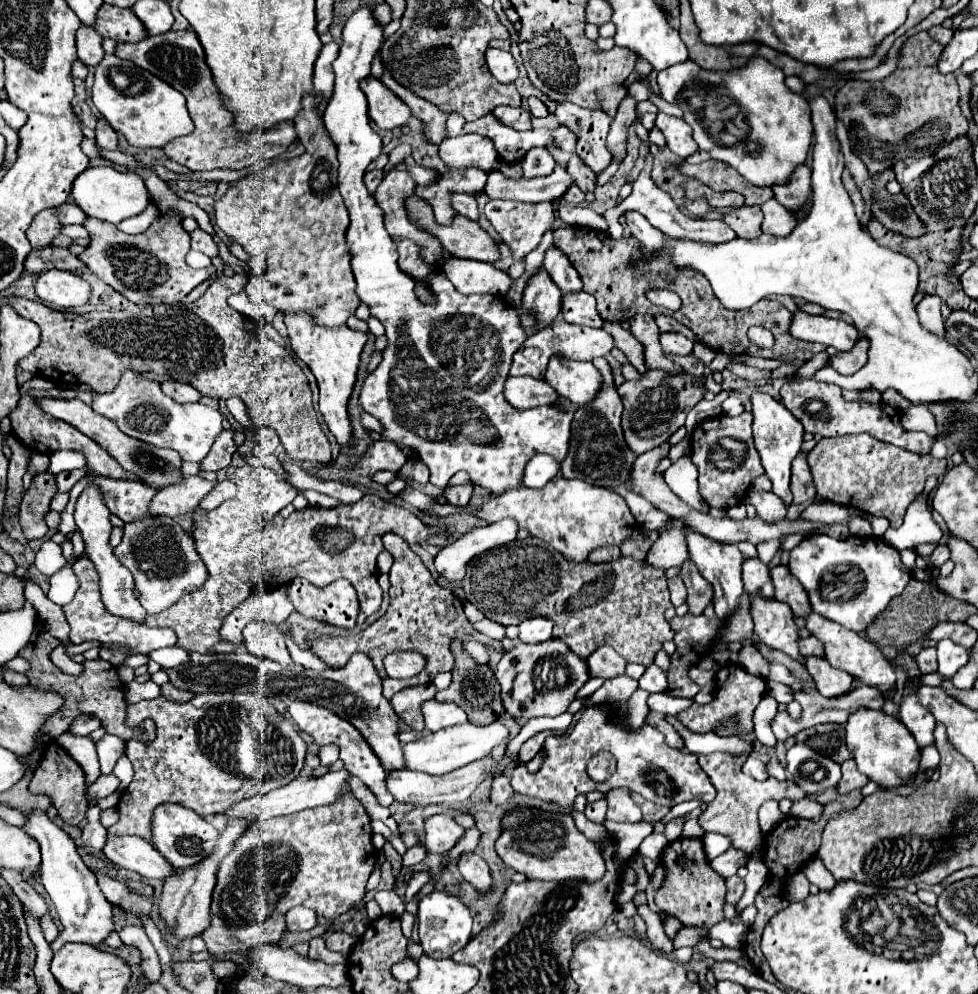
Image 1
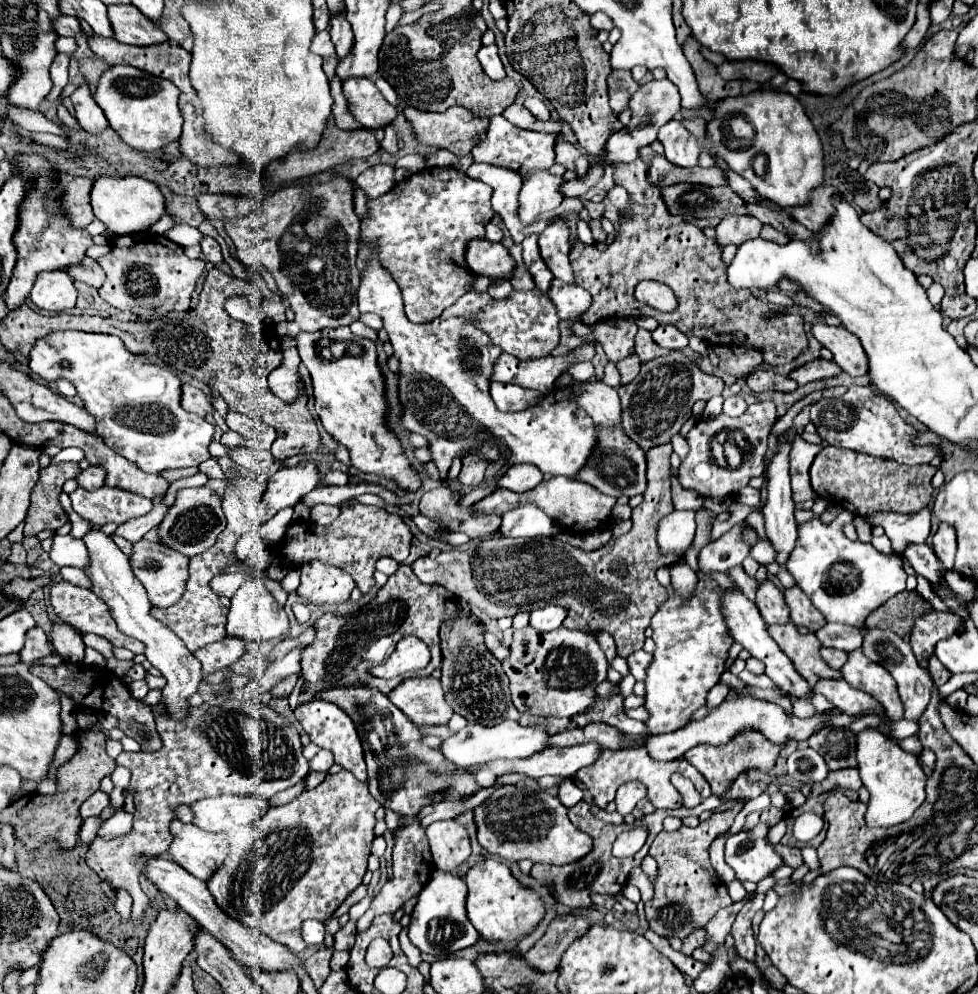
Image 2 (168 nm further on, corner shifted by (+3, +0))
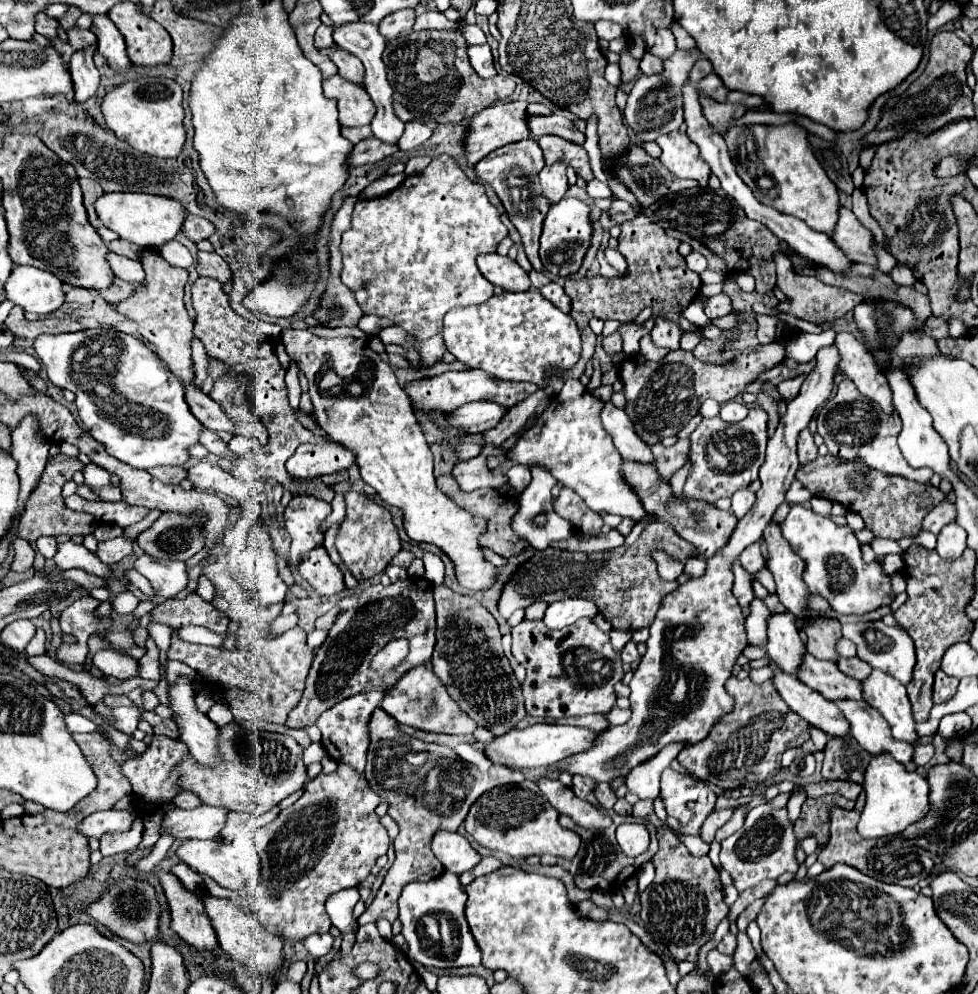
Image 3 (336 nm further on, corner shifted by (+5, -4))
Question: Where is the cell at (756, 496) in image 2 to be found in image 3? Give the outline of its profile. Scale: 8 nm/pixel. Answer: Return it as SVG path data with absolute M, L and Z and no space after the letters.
M741 489L733 495L733 505L731 505L731 511L735 513L737 519L741 519L755 503L755 493L749 491L749 489Z

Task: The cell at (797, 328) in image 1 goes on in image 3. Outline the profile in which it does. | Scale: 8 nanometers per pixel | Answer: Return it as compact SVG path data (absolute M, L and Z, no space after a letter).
M839 333L835 345L839 347L841 353L839 371L845 377L849 377L867 399L879 403L879 407L887 411L887 415L891 415L895 411L891 399L891 387L887 383L885 373L871 355L869 347L857 341L851 333Z

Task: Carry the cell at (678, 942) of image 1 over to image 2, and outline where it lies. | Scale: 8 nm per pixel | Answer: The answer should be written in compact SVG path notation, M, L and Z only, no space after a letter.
M743 899L743 901L739 901L739 903L733 903L733 905L729 905L729 907L717 911L717 915L703 927L703 931L705 931L705 935L707 935L707 943L703 945L705 951L713 953L713 951L717 951L717 949L723 945L725 937L727 937L729 931L731 931L731 925L733 925L737 913L741 911L741 907L745 905L745 901L747 901L747 899Z

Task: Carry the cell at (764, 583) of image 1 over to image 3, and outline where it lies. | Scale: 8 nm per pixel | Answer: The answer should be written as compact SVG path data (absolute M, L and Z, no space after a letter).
M777 613L769 617L767 629L767 655L769 659L787 675L795 675L803 665L803 655L807 653L799 631L795 627L795 615L791 613Z

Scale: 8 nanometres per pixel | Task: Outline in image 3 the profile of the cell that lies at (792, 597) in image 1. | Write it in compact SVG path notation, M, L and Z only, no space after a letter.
M817 619L805 625L803 629L809 637L807 641L807 651L823 661L837 663L839 653L837 653L837 641L843 637L841 635L841 623L837 619Z

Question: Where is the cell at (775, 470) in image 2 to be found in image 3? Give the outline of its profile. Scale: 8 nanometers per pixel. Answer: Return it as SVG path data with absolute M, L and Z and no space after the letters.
M771 521L765 529L765 543L769 547L769 571L775 575L777 597L787 611L793 615L803 613L809 605L811 591L801 579L805 563L799 555L787 547L783 535L779 535L781 525Z

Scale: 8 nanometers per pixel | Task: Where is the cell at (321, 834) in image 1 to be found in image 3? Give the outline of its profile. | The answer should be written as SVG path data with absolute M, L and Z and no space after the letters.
M339 765L335 773L319 773L315 779L309 779L303 795L269 825L259 829L257 845L263 871L255 891L253 911L267 929L281 933L285 941L301 941L311 933L329 933L331 921L325 911L327 897L345 887L359 885L361 879L369 875L377 857L385 855L389 849L391 839L375 813L377 805L379 795L369 787L365 775L351 765Z

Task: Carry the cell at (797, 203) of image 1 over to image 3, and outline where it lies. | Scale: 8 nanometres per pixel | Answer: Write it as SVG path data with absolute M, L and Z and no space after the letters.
M841 207L839 223L835 227L835 235L831 237L847 255L857 263L877 265L877 255L873 249L875 237L873 233L861 225L861 221L853 215L851 209Z

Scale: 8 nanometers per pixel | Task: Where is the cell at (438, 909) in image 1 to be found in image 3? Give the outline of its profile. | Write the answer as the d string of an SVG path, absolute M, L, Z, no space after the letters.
M443 873L439 879L427 883L415 881L403 887L399 897L399 921L401 935L405 937L409 951L407 955L423 967L451 969L451 967L479 967L479 947L465 921L465 887L459 883L459 875Z

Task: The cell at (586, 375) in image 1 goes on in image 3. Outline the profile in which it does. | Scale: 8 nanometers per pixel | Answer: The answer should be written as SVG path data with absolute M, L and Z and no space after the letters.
M607 401L601 419L623 459L635 463L655 463L651 447L635 433L633 423L623 409L617 409L611 401Z

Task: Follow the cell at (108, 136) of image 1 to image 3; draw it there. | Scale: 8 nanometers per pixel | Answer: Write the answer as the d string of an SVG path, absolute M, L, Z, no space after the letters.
M89 45L71 55L69 71L75 85L75 101L89 99L99 87L99 71L93 65L93 53L95 45Z

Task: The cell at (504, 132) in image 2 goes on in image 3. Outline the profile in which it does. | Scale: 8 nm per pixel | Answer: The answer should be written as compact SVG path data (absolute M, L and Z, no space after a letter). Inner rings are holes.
M523 139L519 143L505 145L501 149L493 151L491 155L483 157L475 165L475 173L495 189L511 223L517 227L523 247L525 247L525 255L531 261L535 271L543 269L541 259L539 259L539 235L541 235L543 219L551 207L551 203L541 195L541 185L539 185L539 177L537 177L539 171L543 169L543 165L545 165L545 161L543 161L541 149L535 139ZM513 169L519 169L519 171L513 171Z

